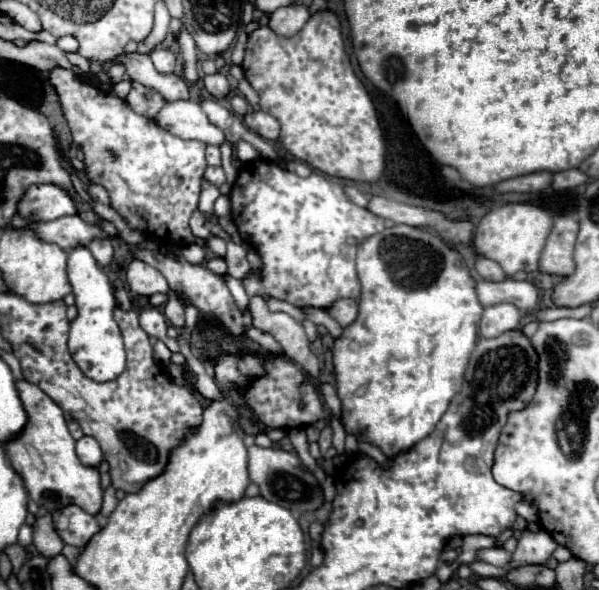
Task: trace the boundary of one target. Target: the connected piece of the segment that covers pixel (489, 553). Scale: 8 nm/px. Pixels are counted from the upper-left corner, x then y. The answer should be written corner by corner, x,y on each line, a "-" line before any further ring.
482,548
476,552
476,560
488,562
494,566
506,566
510,562
510,554
504,548

